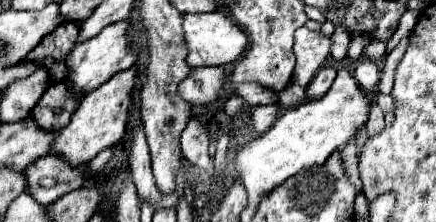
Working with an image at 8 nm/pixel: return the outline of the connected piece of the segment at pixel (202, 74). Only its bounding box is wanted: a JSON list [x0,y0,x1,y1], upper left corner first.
[178,67,226,105]

